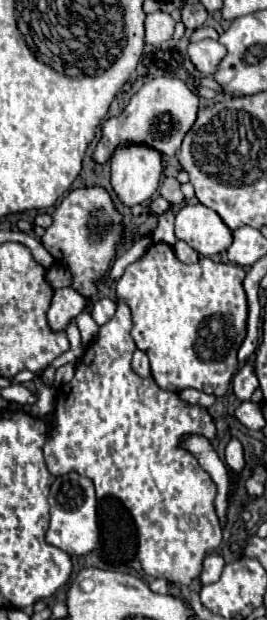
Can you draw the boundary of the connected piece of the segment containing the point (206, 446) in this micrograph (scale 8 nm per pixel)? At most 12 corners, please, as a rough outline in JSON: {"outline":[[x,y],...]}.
{"outline":[[183,437],[181,449],[193,453],[217,485],[217,515],[225,525],[227,467],[205,437]]}

